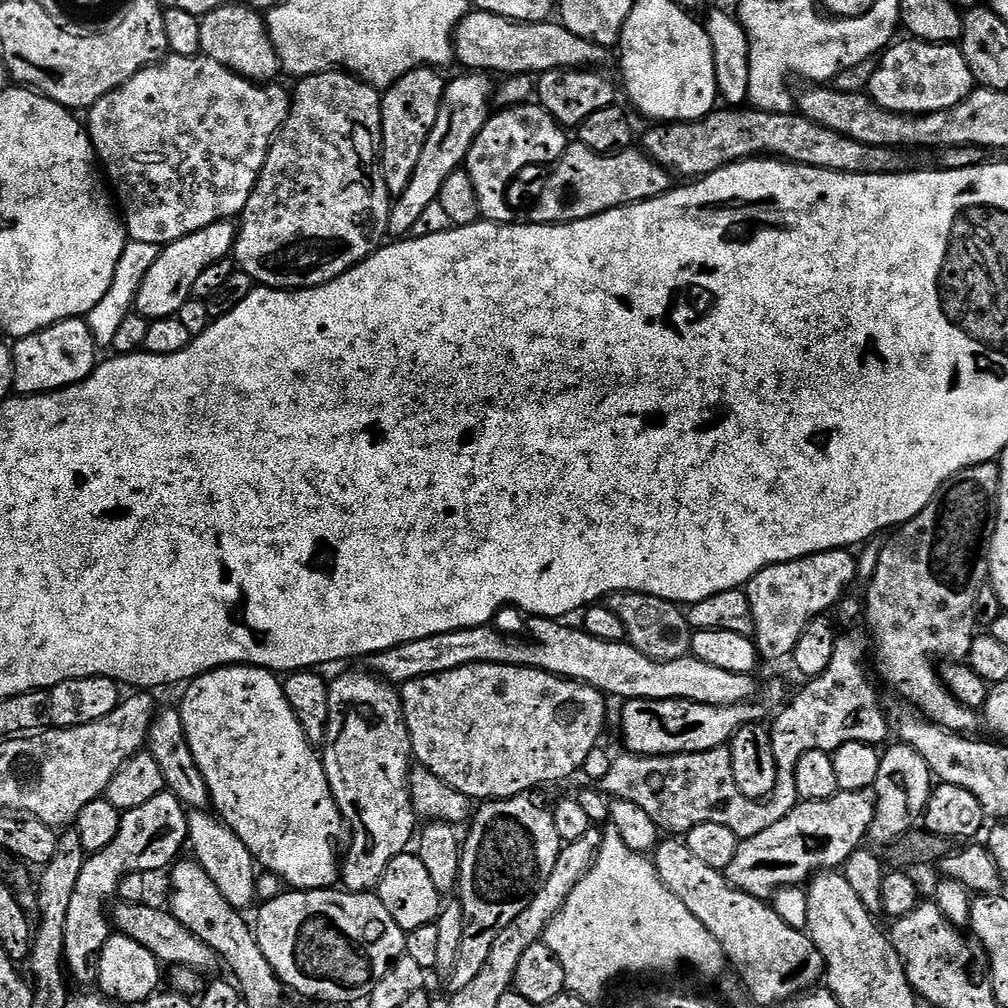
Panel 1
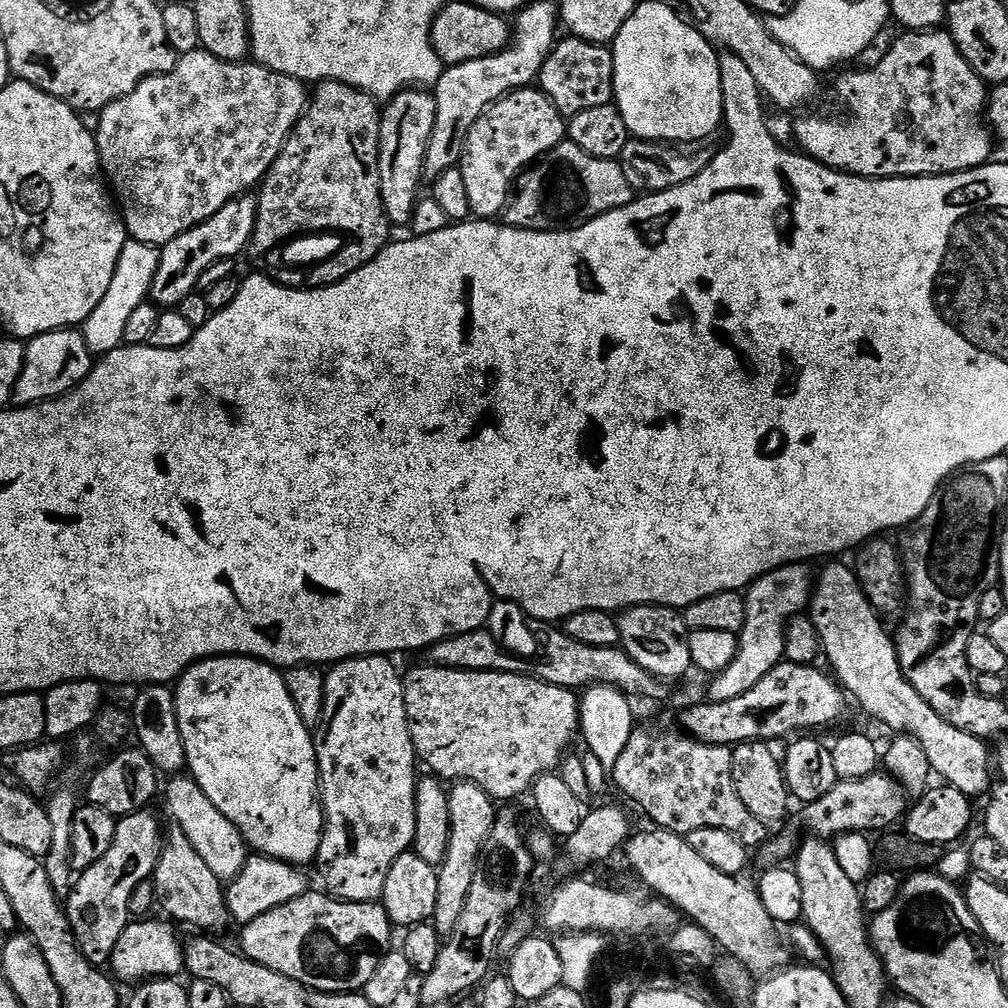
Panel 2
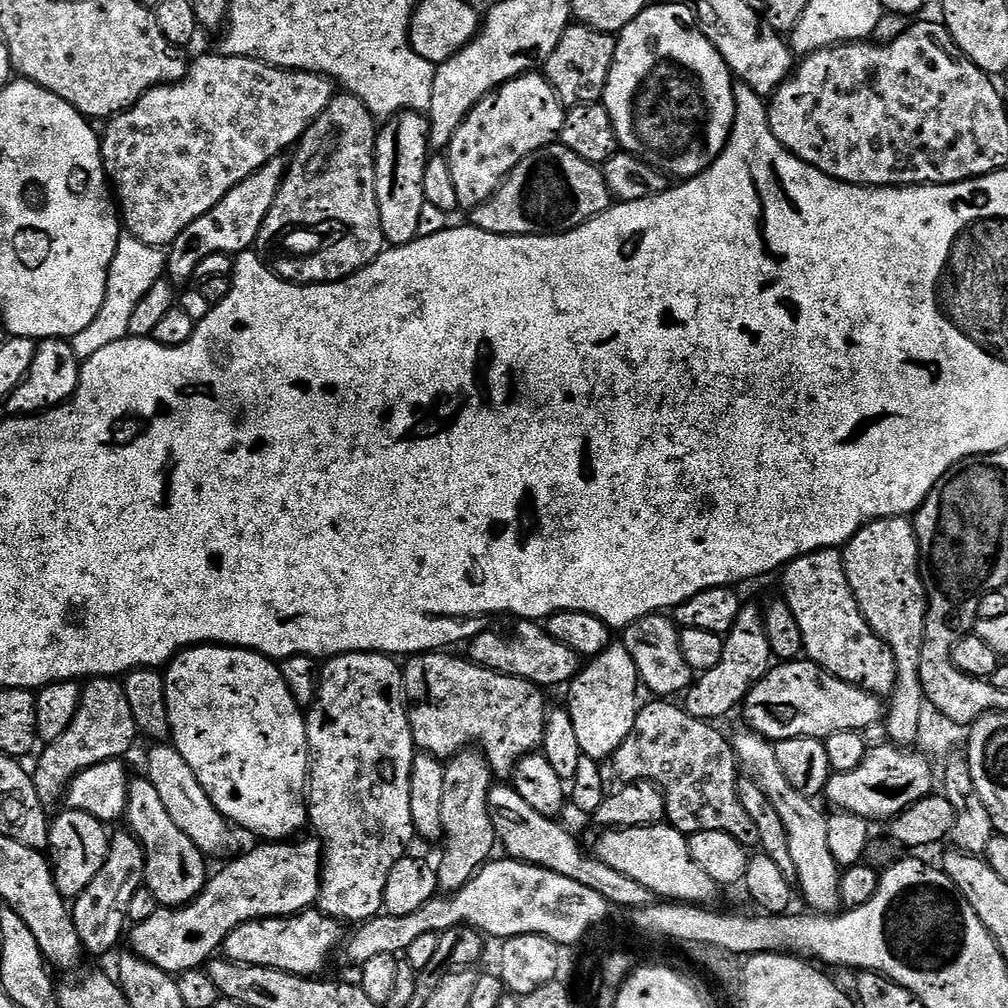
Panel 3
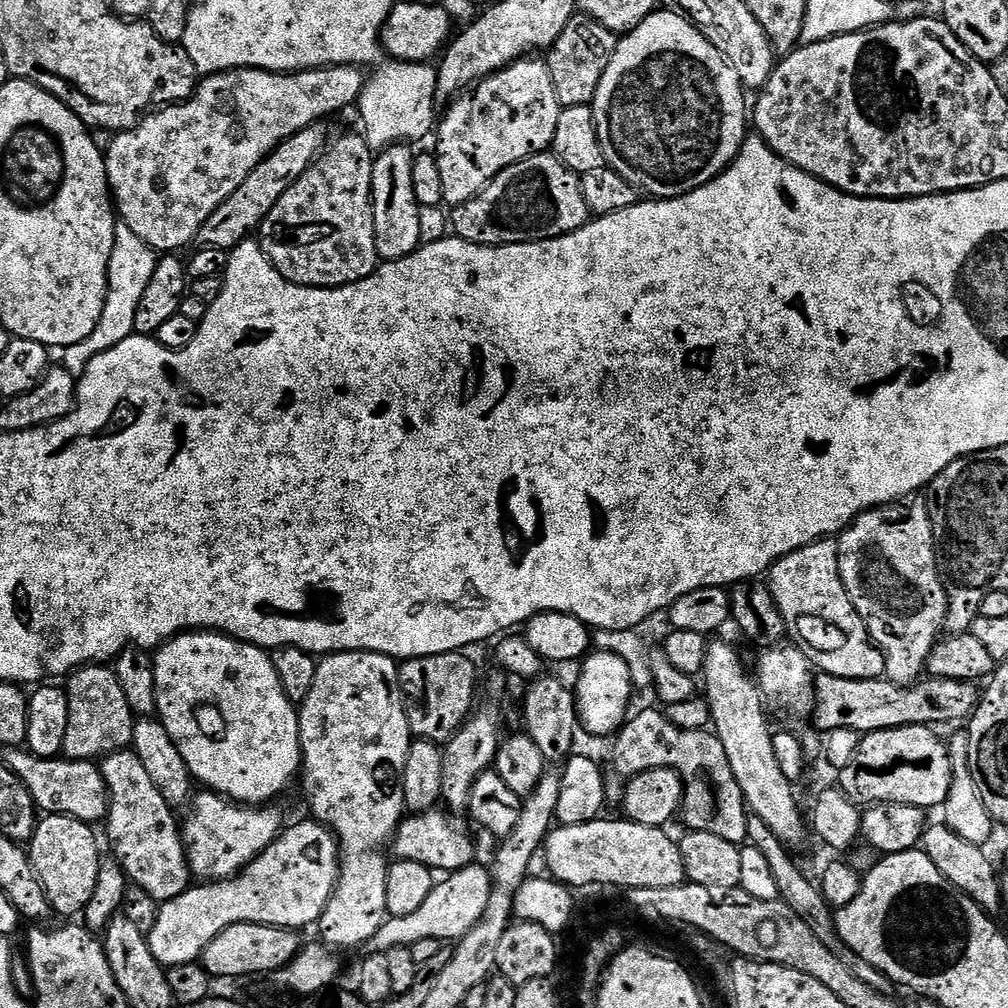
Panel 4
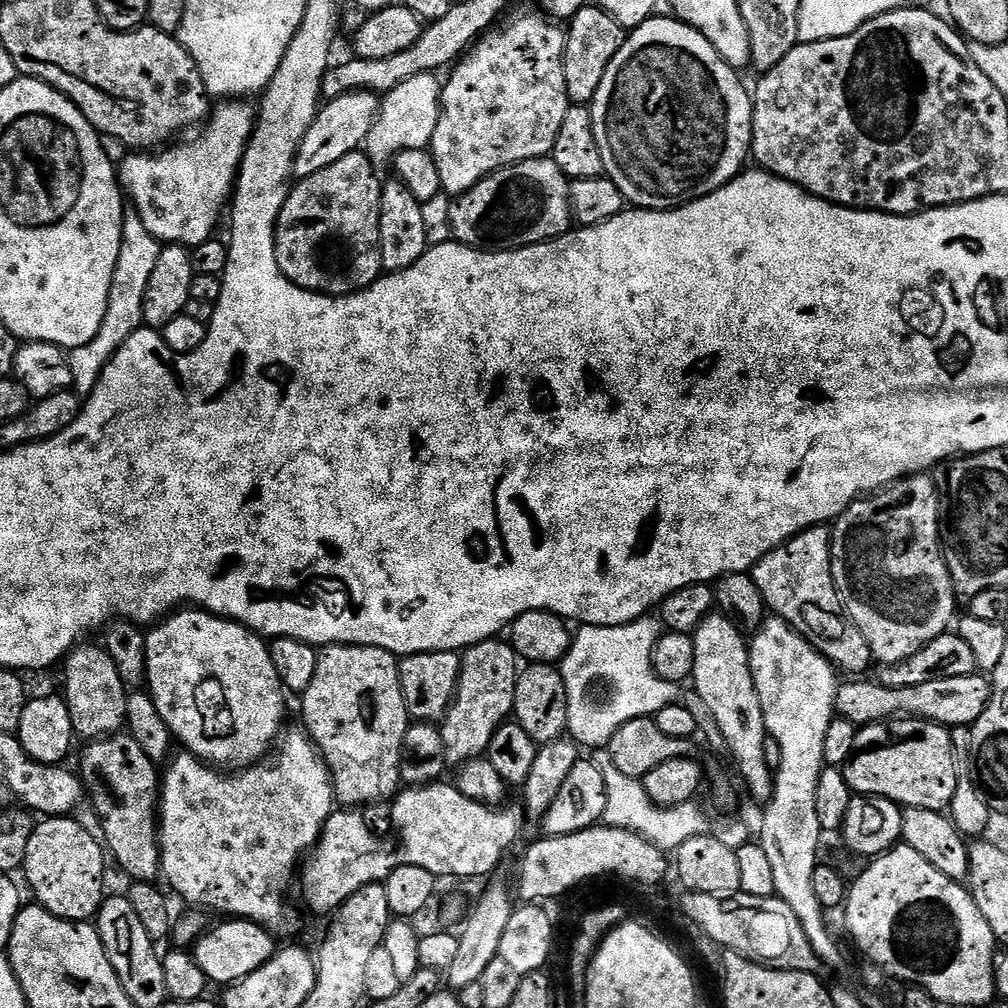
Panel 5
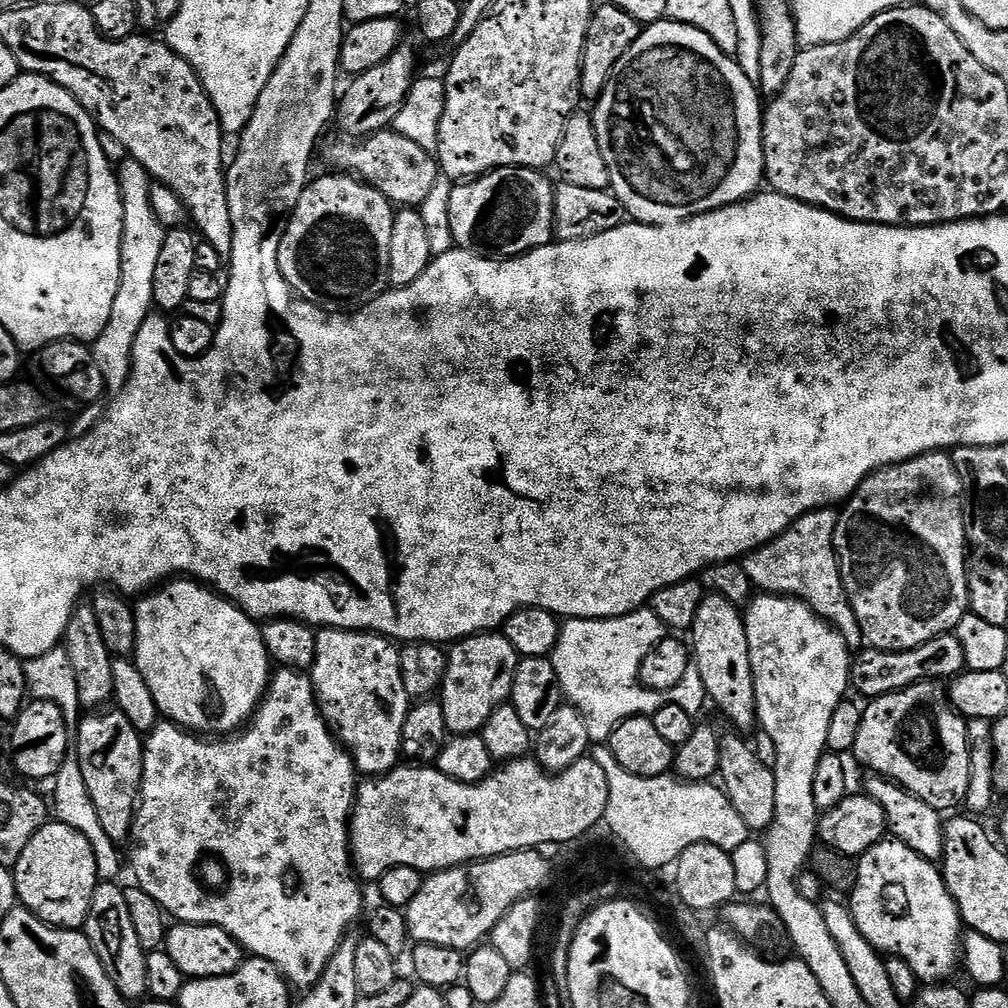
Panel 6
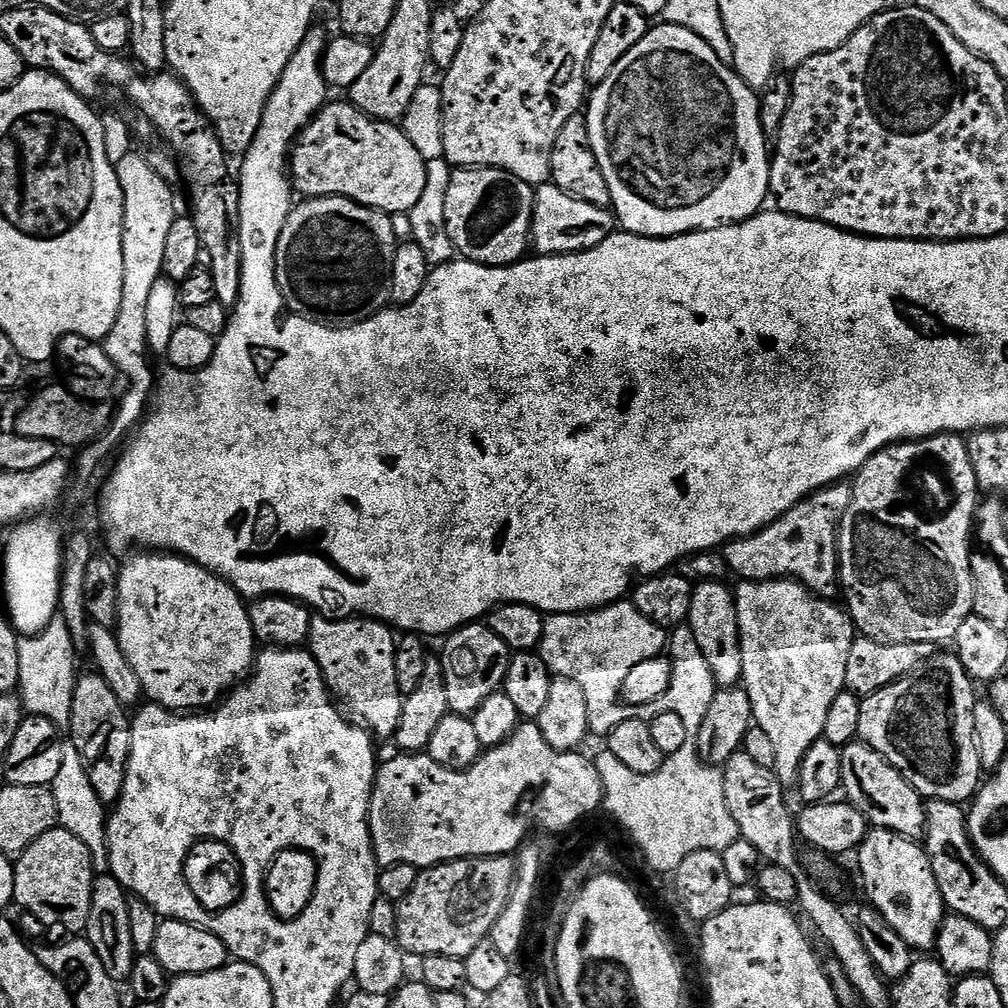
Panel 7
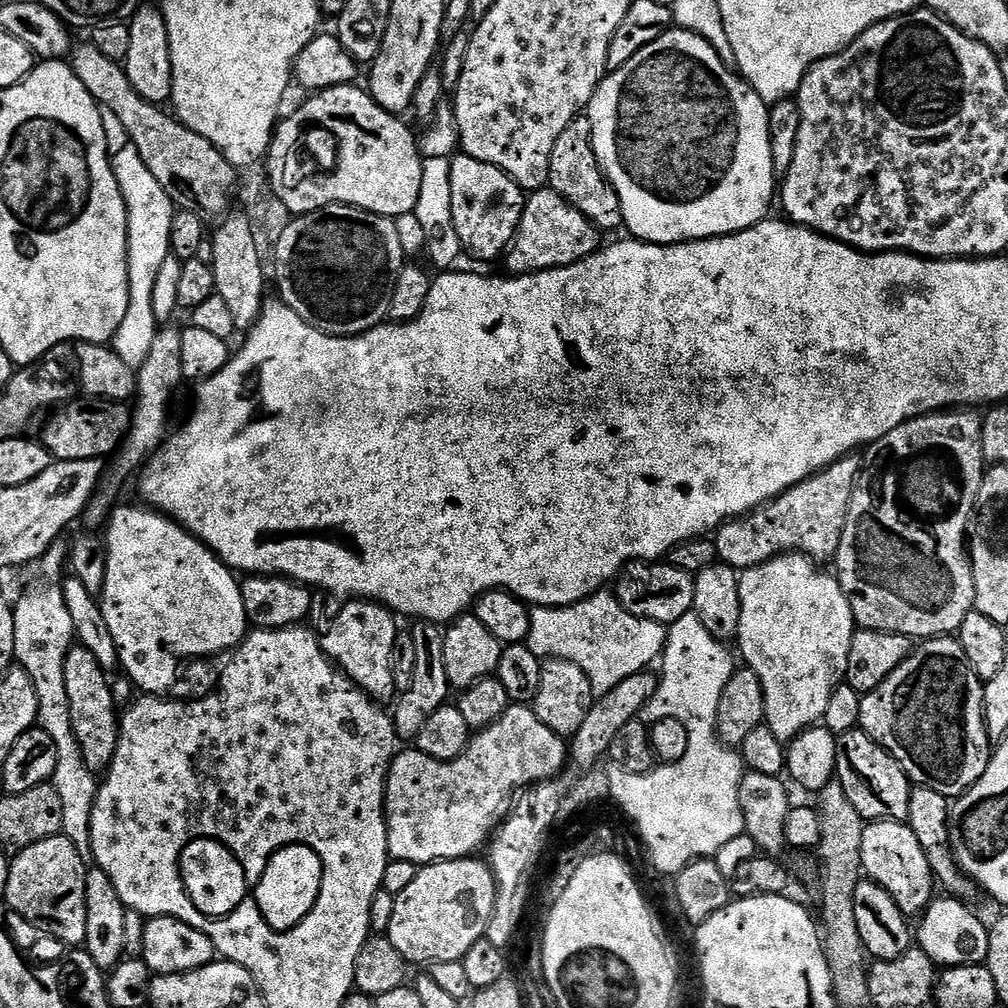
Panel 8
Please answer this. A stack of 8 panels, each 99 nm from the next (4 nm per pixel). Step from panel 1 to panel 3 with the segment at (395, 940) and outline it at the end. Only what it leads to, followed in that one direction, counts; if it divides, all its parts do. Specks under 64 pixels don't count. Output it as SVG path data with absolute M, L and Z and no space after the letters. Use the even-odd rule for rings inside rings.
M309 910L307 912L299 912L297 916L275 916L274 918L270 918L269 920L251 920L250 922L246 922L242 926L238 926L233 932L224 939L224 947L222 949L223 955L227 957L227 959L233 960L236 964L249 964L250 966L266 966L267 968L273 968L274 970L282 970L283 972L293 972L295 976L307 976L309 978L316 978L321 975L320 972L324 967L328 964L328 959L332 956L332 951L339 949L342 944L342 936L340 940L340 928L342 929L341 921L332 920L329 916L325 916L323 912L319 910Z

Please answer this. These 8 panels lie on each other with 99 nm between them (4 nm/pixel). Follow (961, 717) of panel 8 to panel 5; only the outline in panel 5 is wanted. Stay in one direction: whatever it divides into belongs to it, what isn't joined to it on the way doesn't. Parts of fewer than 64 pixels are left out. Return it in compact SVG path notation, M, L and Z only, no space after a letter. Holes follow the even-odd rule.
M893 718L891 720L877 720L875 724L863 725L856 734L856 749L852 752L851 758L842 768L848 787L853 793L862 796L881 796L887 800L894 801L895 804L904 808L921 808L922 810L934 810L935 812L944 812L951 809L954 790L958 786L958 768L956 766L956 748L952 744L952 734L943 724L935 724L929 720L919 718Z

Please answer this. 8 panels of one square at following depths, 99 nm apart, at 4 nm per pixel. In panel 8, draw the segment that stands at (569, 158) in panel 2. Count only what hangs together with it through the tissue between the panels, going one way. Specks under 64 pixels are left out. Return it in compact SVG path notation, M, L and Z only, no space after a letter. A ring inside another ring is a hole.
M457 154L451 157L450 206L454 214L454 230L458 230L461 249L480 260L496 260L512 247L526 193L498 166L483 164L478 158Z

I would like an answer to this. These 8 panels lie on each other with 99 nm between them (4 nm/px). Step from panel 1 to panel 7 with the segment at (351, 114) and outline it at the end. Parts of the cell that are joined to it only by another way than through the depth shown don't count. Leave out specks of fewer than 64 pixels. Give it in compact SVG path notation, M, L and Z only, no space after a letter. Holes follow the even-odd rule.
M313 196L304 198L293 207L290 218L286 218L286 226L282 226L278 238L278 250L276 251L276 281L280 287L280 298L283 307L289 313L305 316L307 320L316 320L320 324L329 326L347 326L350 324L361 324L364 320L370 319L374 314L383 312L389 307L392 295L390 294L390 282L394 270L394 258L398 247L396 240L396 228L392 225L393 217L387 212L380 212L377 208L371 208L351 200L345 196Z

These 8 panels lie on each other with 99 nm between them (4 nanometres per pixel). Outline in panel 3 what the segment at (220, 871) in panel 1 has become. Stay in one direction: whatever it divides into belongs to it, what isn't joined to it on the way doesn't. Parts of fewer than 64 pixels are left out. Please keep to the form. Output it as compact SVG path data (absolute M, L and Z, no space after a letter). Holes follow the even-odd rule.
M160 742L149 750L146 778L154 786L154 790L158 790L162 806L166 806L170 818L174 818L174 823L178 825L178 830L182 830L182 834L186 834L186 838L190 838L190 842L194 842L194 846L205 857L220 856L227 850L229 821L216 809L214 802L210 802L194 770L190 770L190 762L186 762L186 758L182 758L182 754L178 754L171 743Z

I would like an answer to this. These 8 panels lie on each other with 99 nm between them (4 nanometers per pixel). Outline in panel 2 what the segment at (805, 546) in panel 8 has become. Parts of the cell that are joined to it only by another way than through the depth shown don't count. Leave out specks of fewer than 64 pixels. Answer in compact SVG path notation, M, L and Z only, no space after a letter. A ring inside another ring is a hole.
M828 562L814 584L810 615L812 625L816 627L816 633L820 639L823 659L828 659L827 667L834 673L835 679L849 697L852 696L860 703L860 708L868 716L873 716L880 724L885 724L896 734L913 736L926 750L926 758L930 758L930 766L937 777L941 776L945 785L962 790L969 798L983 797L989 791L994 780L994 764L990 759L990 748L985 741L979 740L974 734L966 734L958 730L958 726L950 726L937 712L932 709L930 702L910 686L910 682L904 677L904 671L900 668L900 659L896 657L896 641L884 629L885 621L881 619L876 607L868 600L864 588L856 578L856 573L851 567L840 562Z

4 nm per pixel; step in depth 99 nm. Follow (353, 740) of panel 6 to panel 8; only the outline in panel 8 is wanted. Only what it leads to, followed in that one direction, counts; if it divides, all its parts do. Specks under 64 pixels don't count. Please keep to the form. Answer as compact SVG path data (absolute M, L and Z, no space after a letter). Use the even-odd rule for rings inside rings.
M352 598L345 604L348 605L329 622L324 636L322 632L319 637L322 650L345 676L356 683L360 691L368 693L377 702L391 701L397 695L392 673L397 617L391 608L363 598Z

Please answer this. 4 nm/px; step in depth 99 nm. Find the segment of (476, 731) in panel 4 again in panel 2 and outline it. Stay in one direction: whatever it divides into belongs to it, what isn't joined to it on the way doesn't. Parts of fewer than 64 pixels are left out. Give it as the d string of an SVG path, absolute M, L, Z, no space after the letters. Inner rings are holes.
M462 780L451 785L448 801L450 802L450 842L446 850L446 858L438 865L437 905L432 923L442 938L453 932L462 910L465 909L466 898L470 894L470 885L474 882L476 868L480 864L480 855L484 849L486 838L490 838L490 830L498 815L497 801L493 800L482 786L469 780Z

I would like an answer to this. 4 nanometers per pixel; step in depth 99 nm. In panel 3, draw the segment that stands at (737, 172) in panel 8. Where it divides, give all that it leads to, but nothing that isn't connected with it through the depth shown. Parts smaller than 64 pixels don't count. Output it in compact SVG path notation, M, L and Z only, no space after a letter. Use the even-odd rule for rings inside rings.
M653 3L651 6L644 8L642 14L638 14L638 18L634 18L634 22L630 22L630 26L626 26L618 34L614 62L610 70L610 78L606 82L602 103L610 116L610 122L614 126L617 145L623 151L629 152L631 156L637 156L639 160L644 160L653 169L661 168L662 171L669 172L672 176L680 176L676 178L691 178L697 176L699 172L705 172L719 158L726 146L728 136L732 132L732 123L736 113L734 77L728 68L727 62L722 58L722 54L718 54L718 50L705 38L704 33L695 27L692 27L693 29L687 28L680 21L680 8L678 5L655 4Z

